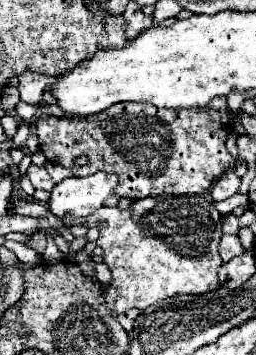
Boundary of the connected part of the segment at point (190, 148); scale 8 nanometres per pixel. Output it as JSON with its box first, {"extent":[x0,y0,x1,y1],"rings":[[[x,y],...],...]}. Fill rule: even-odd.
{"extent":[36,97,236,199],"rings":[[[226,97],[213,99],[207,107],[194,107],[176,111],[168,108],[150,107],[144,103],[116,103],[110,111],[100,111],[90,119],[70,119],[70,117],[46,117],[36,121],[36,135],[40,139],[40,149],[50,163],[58,163],[70,169],[76,177],[86,177],[96,171],[106,171],[118,175],[118,197],[144,199],[156,195],[198,195],[208,191],[218,177],[234,169],[236,159],[226,149],[226,137],[234,129],[232,115],[226,107]],[[86,155],[86,165],[76,165],[76,157]]]}

